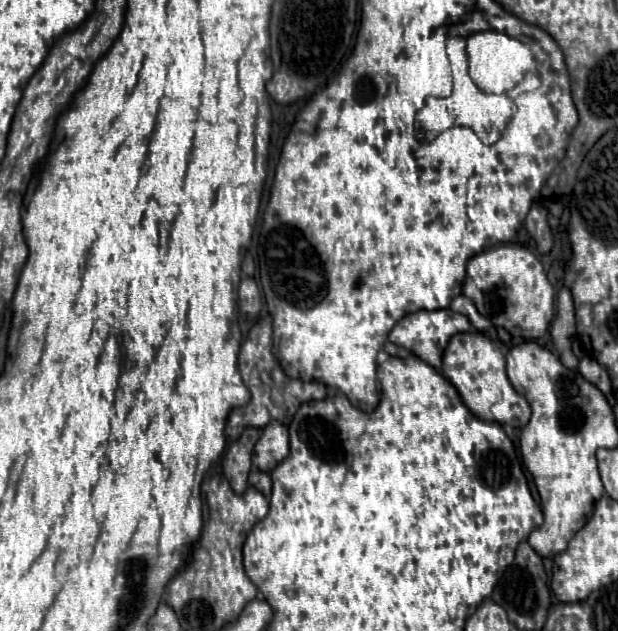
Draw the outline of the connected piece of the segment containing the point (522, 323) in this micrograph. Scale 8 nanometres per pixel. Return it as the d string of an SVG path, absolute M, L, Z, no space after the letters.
M517 243L501 244L471 258L463 294L473 300L477 312L487 316L495 326L525 340L541 338L555 314L555 292L543 264L531 249Z

